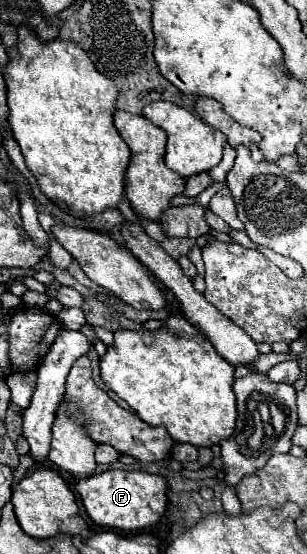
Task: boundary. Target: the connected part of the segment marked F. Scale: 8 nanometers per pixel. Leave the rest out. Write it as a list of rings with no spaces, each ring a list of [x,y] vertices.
[[[106,470],[90,478],[82,478],[76,484],[78,494],[88,516],[104,528],[116,528],[122,532],[136,532],[148,526],[158,524],[166,510],[166,480],[162,476],[146,472],[124,472],[124,470]]]

